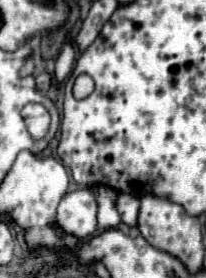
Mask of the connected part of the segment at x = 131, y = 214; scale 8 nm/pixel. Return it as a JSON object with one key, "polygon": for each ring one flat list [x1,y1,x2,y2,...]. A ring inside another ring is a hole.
{"polygon":[[119,194,117,210,119,210,121,220,123,220,125,224,135,226,135,222,137,222,137,212,139,212,139,196,135,196,135,194]]}

